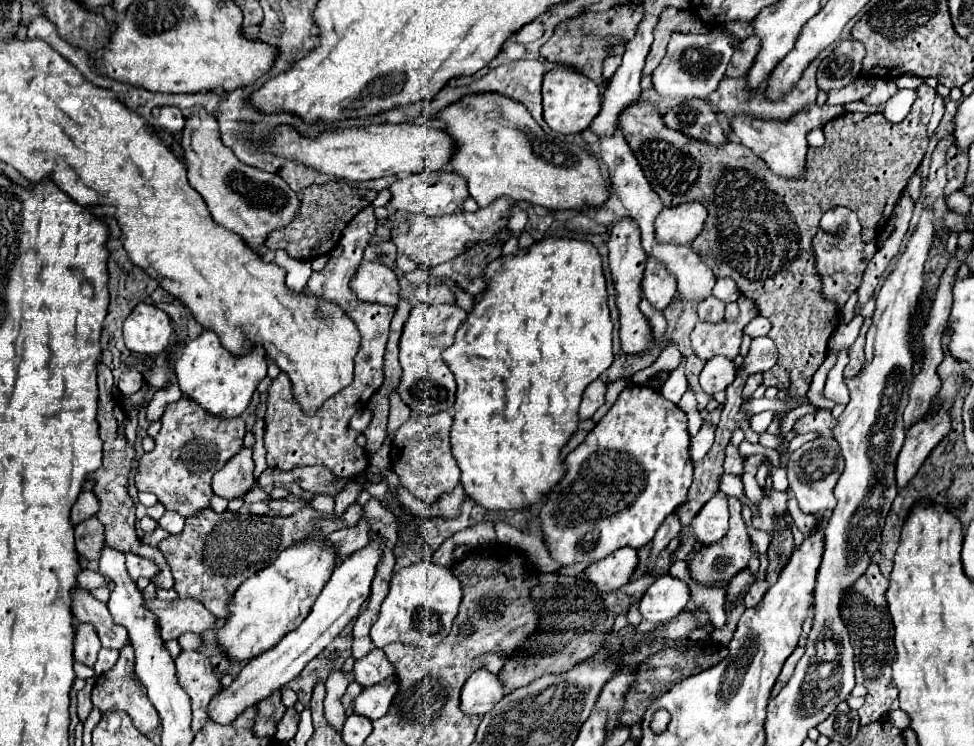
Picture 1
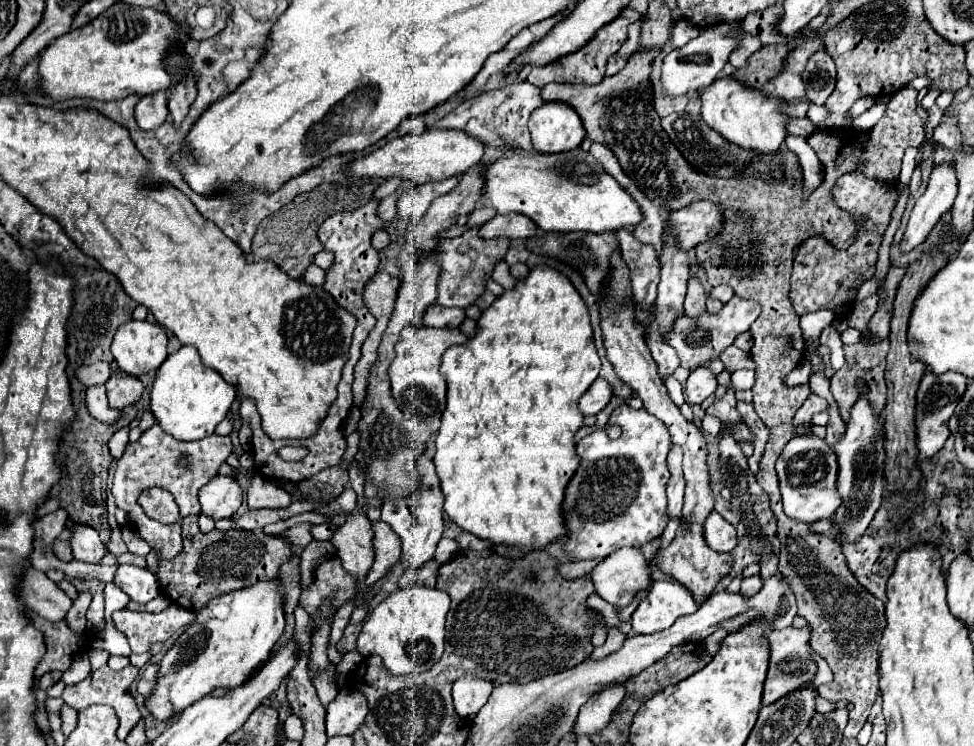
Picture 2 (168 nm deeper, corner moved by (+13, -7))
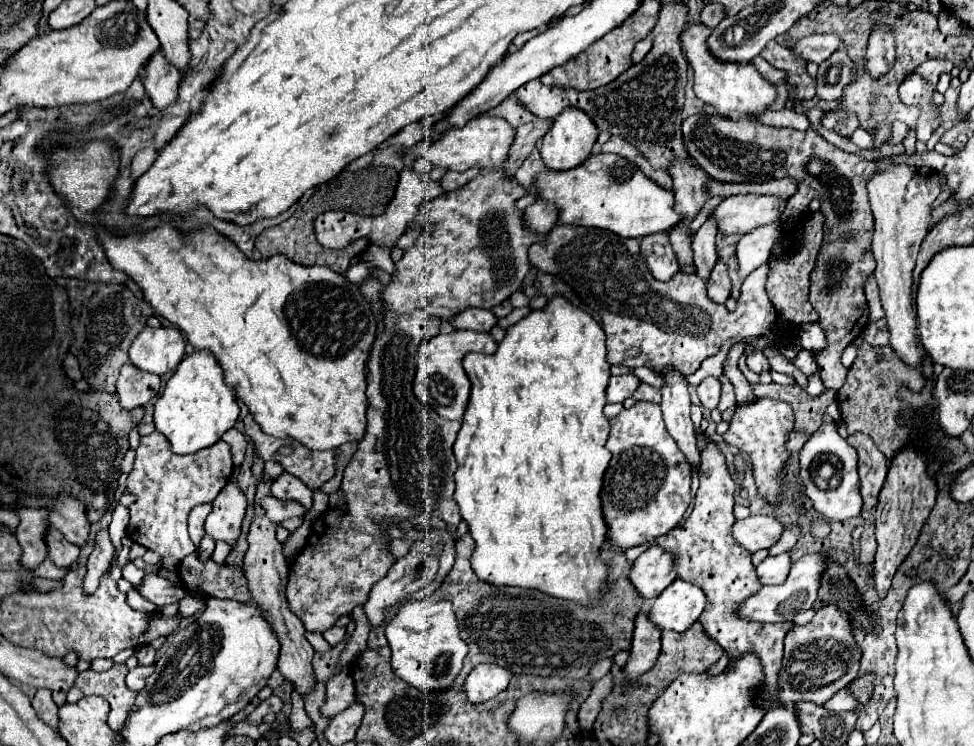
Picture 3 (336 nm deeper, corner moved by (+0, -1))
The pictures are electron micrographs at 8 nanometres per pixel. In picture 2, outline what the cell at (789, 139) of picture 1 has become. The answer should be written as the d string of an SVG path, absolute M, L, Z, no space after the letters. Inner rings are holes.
M729 77L717 79L711 87L705 87L699 93L703 101L701 107L703 121L719 135L723 135L727 141L747 151L753 151L757 157L773 157L779 151L779 147L785 143L787 121L791 121L791 117L783 113L783 107L789 105L787 101L763 97L761 91L749 89Z

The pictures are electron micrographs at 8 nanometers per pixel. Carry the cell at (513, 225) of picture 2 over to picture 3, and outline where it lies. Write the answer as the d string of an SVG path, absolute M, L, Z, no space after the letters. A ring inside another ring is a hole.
M538 199L536 203L532 203L526 213L524 213L524 223L528 229L532 229L534 233L542 233L546 235L548 231L552 231L552 227L558 225L558 207L548 203L548 201L542 201Z

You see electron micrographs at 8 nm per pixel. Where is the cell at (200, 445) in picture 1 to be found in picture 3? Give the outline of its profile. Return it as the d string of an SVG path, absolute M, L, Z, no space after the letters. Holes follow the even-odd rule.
M158 431L142 437L140 447L136 449L134 469L126 481L130 493L136 495L136 503L130 505L128 537L138 545L156 551L160 557L182 561L186 555L196 551L196 545L188 537L188 513L196 505L212 503L230 481L230 475L230 445L224 441L218 441L200 453L178 457L170 451L168 441Z

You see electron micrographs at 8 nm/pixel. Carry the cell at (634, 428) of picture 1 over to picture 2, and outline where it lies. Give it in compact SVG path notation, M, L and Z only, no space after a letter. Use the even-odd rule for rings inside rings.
M629 405L617 407L611 413L607 425L621 427L621 437L609 439L605 429L597 429L591 435L583 437L577 443L577 455L581 463L565 489L561 511L567 535L561 545L575 561L603 559L621 547L641 547L651 539L659 537L667 525L665 487L671 477L667 469L667 453L671 451L673 445L667 427L645 409L631 409Z

